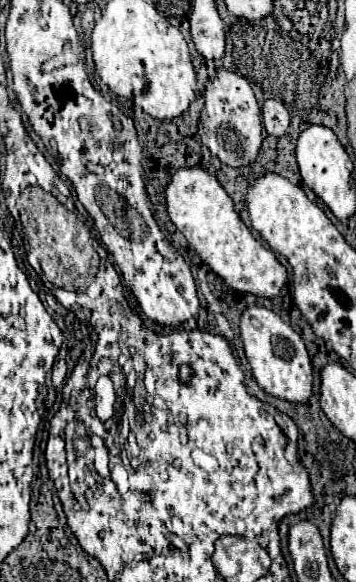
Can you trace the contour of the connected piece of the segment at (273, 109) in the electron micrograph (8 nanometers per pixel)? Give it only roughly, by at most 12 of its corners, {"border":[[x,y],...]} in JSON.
{"border":[[277,99],[261,107],[263,127],[271,137],[283,137],[291,117]]}

